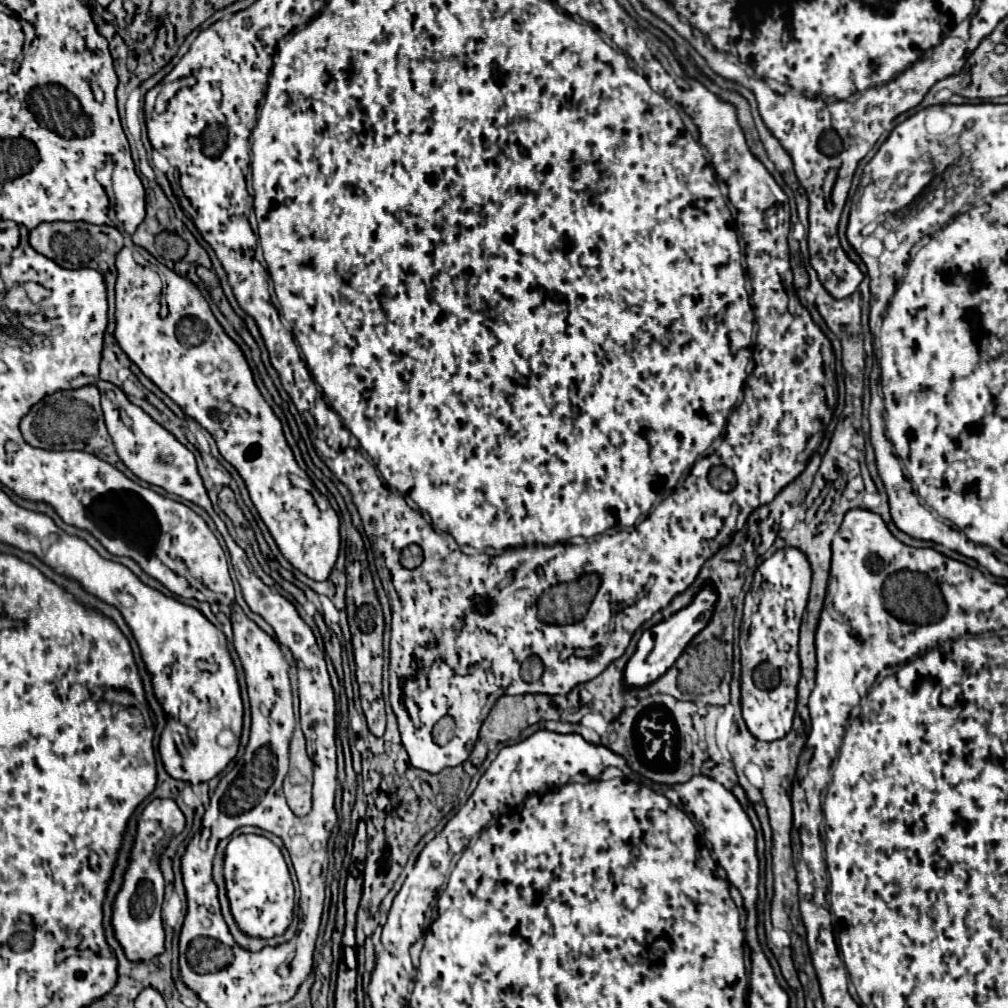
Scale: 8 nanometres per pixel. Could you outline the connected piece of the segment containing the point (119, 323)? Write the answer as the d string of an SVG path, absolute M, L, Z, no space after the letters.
M132 255L116 257L116 269L118 269L118 279L116 279L116 331L114 337L122 351L128 355L128 359L154 383L158 385L174 403L180 405L180 409L198 421L216 441L220 455L240 473L244 479L250 499L260 513L264 525L268 527L270 535L274 537L278 549L282 555L302 571L306 577L314 581L326 581L330 577L330 571L338 559L338 549L340 549L340 521L334 509L320 511L312 499L312 495L304 489L298 489L290 483L288 475L290 473L304 473L294 455L292 449L288 447L284 433L282 433L282 423L278 417L272 413L270 405L264 401L260 395L252 371L240 351L240 347L224 333L222 325L216 321L212 315L206 299L198 291L194 283L190 283L190 305L186 305L188 289L186 281L184 287L182 283L174 287L174 299L168 301L168 315L160 317L160 293L162 293L162 281L160 275L152 267L142 267L134 261Z

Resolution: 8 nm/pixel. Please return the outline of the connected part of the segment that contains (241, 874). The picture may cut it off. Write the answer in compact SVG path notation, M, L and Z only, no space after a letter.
M238 835L226 845L224 883L230 913L248 937L272 939L282 935L294 919L294 887L280 849L262 835Z

